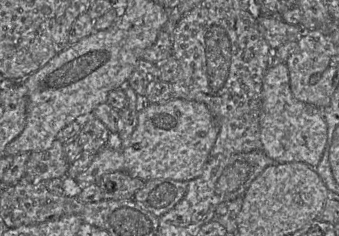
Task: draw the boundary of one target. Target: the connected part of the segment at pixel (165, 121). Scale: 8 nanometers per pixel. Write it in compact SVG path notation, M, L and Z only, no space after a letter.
M138 95L138 123L131 135L129 146L114 148L106 143L97 152L90 165L76 176L75 181L85 186L114 171L125 172L145 182L153 179L190 181L201 175L217 135L218 125L204 103L178 98L171 98L165 103L148 103L146 98Z

